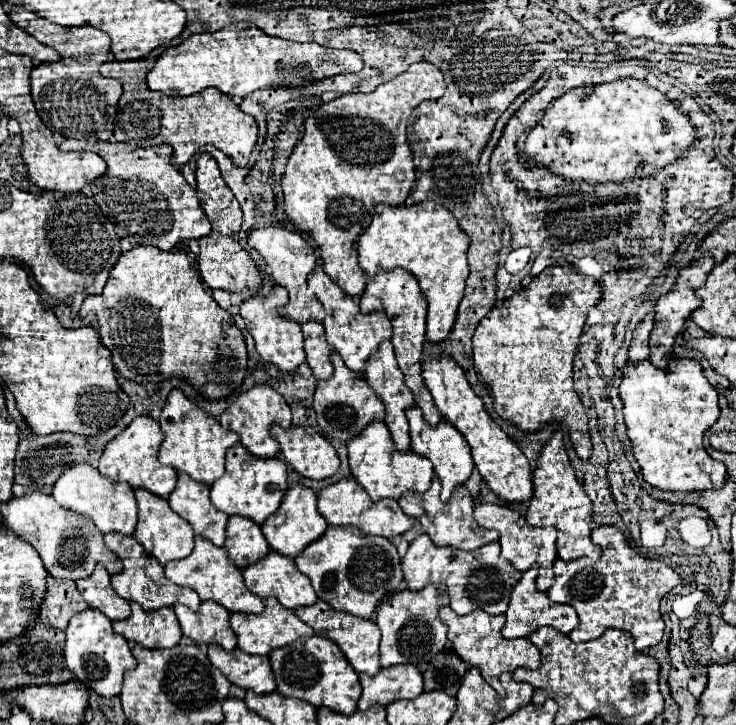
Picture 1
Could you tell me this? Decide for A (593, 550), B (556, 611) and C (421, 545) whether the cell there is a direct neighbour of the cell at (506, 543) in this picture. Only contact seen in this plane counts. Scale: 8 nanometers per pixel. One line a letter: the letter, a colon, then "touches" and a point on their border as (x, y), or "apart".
A: touches (545, 526)
B: touches (535, 577)
C: touches (507, 559)

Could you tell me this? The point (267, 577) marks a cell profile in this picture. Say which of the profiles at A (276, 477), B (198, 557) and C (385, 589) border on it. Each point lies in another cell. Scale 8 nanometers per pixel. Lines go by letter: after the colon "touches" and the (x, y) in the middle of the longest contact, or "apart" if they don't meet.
A: apart
B: touches (248, 588)
C: touches (307, 576)

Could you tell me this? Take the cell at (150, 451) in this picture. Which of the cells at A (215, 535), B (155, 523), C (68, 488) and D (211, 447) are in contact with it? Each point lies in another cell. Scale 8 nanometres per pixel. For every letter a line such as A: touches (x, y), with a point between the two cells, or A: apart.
A: touches (174, 486)
B: touches (151, 492)
C: touches (113, 479)
D: touches (159, 449)

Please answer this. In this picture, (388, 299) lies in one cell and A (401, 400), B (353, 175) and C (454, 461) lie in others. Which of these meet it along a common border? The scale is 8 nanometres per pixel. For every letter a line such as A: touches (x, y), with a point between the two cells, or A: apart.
A: touches (402, 371)
B: touches (364, 288)
C: touches (424, 416)

